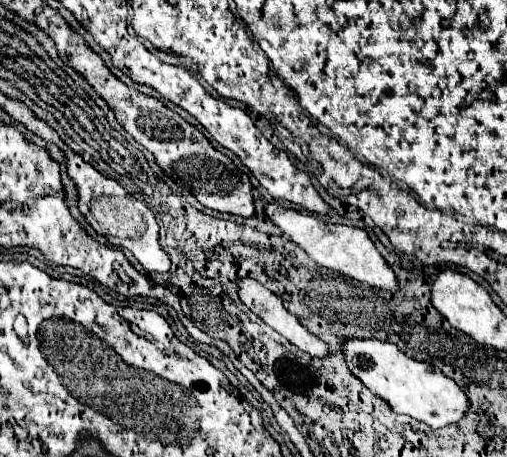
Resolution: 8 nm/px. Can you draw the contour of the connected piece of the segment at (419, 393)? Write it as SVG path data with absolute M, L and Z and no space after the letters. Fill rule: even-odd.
M337 336L349 372L359 378L373 396L389 404L395 414L407 414L431 428L441 428L451 422L459 422L469 408L465 392L447 378L439 368L427 362L417 362L403 354L395 344L383 340L365 340L357 336Z

